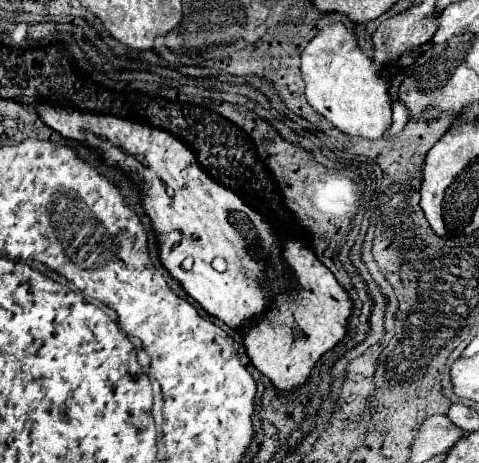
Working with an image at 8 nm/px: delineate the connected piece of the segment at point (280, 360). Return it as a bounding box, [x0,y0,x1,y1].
[240,239,354,391]

